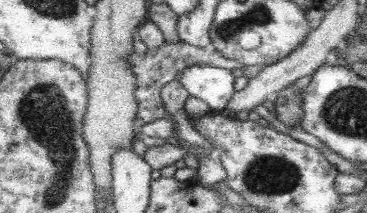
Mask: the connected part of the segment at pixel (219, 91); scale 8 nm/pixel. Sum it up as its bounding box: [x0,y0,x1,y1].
[176,64,234,112]

